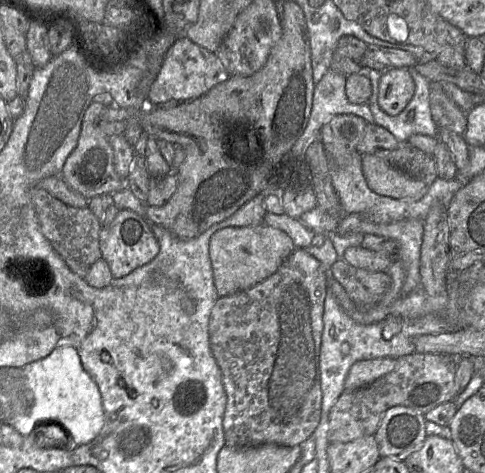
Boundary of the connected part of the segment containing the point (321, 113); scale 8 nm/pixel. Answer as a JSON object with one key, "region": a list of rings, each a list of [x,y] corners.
{"region":[[[329,71],[315,85],[312,109],[308,124],[291,150],[291,154],[304,154],[313,141],[313,135],[321,132],[322,127],[338,114],[354,114],[373,124],[374,117],[367,103],[353,104],[345,93],[346,76]]]}

